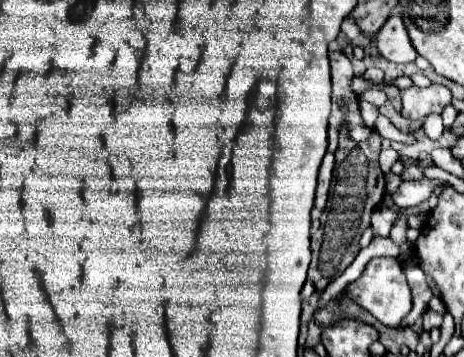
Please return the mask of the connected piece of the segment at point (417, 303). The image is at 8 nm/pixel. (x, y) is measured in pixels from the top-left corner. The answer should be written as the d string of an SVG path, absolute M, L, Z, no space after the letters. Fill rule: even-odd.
M404 268L404 274L408 278L408 284L410 284L410 290L412 290L412 310L408 312L408 316L400 322L398 328L408 328L412 326L426 310L430 298L432 298L432 292L426 284L426 278L424 278L424 272L420 268Z

